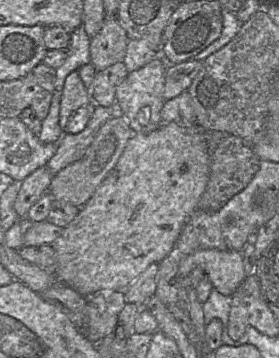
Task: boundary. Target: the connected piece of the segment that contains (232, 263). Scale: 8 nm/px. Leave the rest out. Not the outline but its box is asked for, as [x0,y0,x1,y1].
[179,249,247,296]

